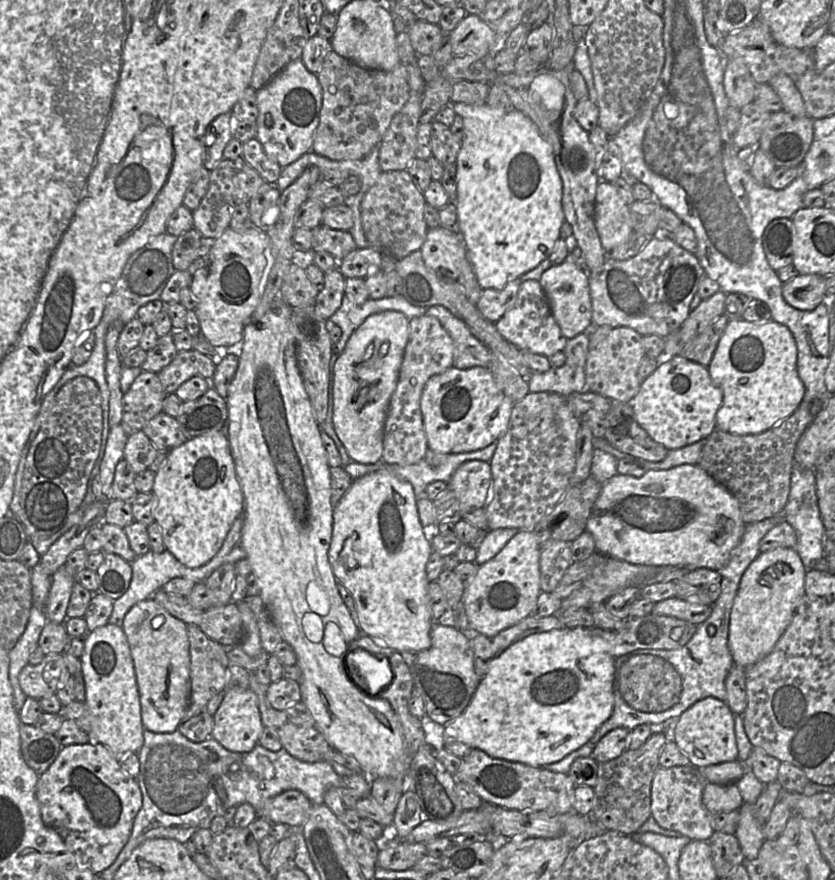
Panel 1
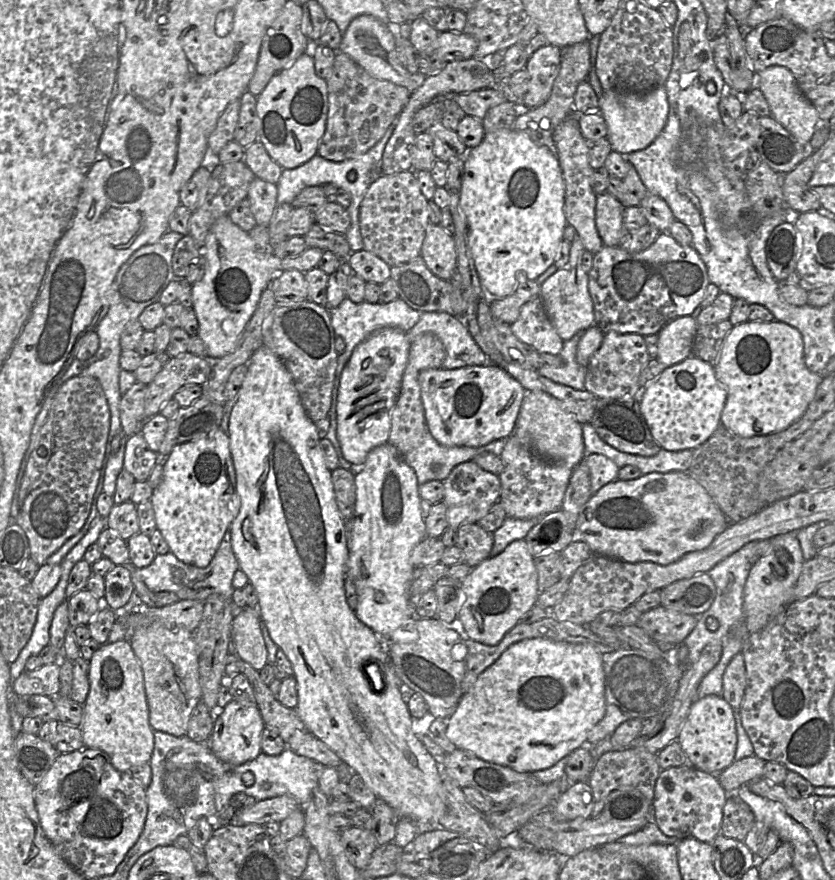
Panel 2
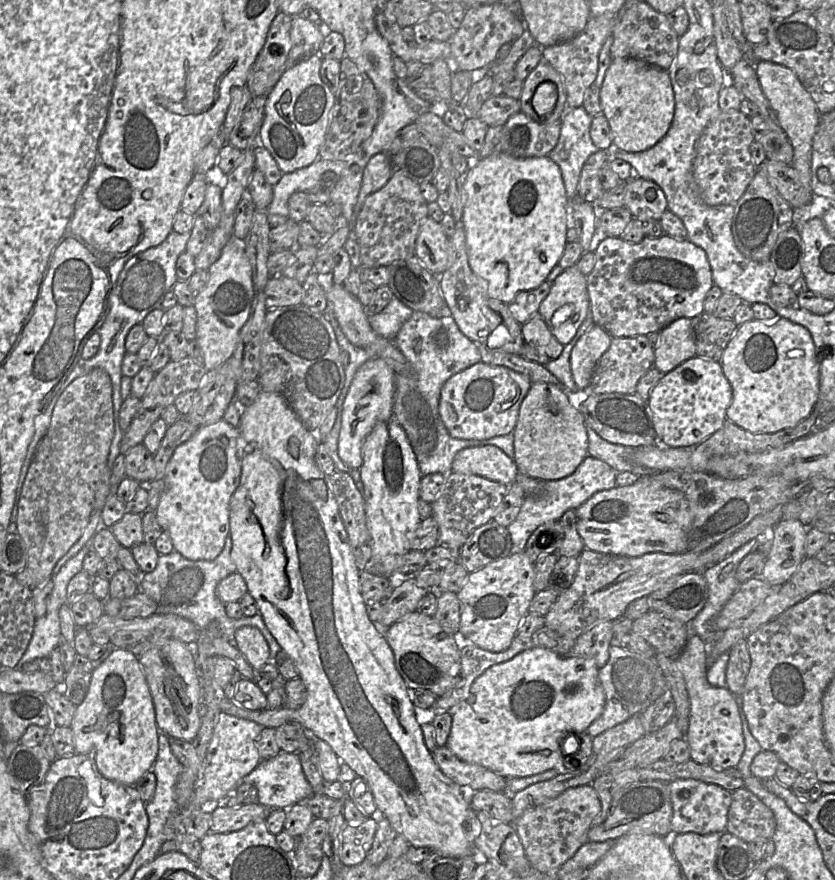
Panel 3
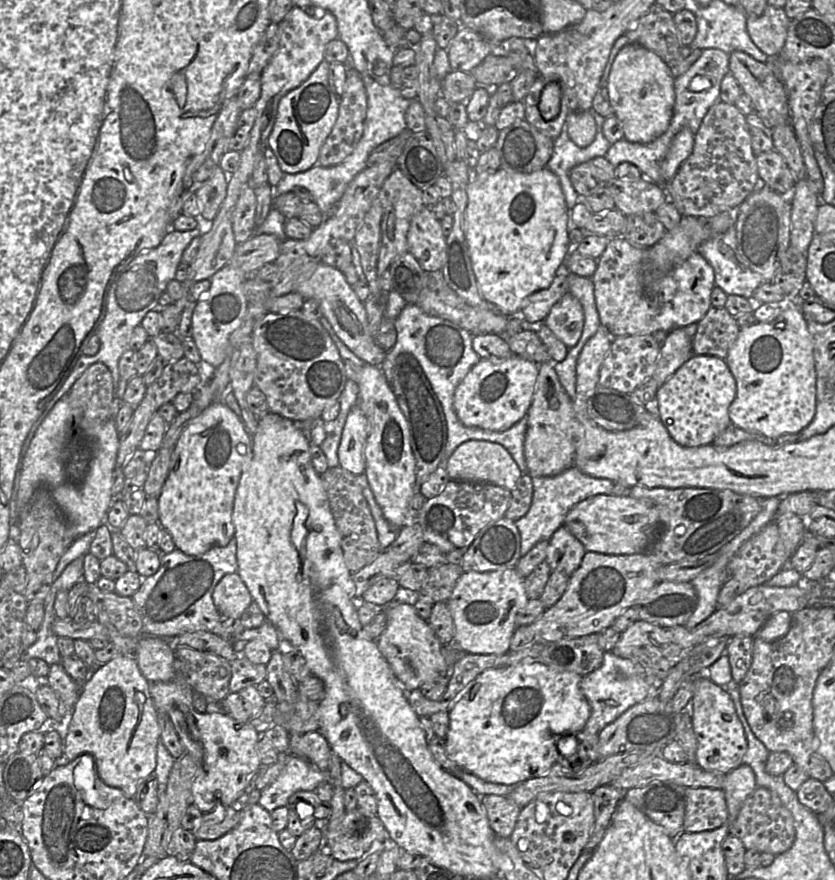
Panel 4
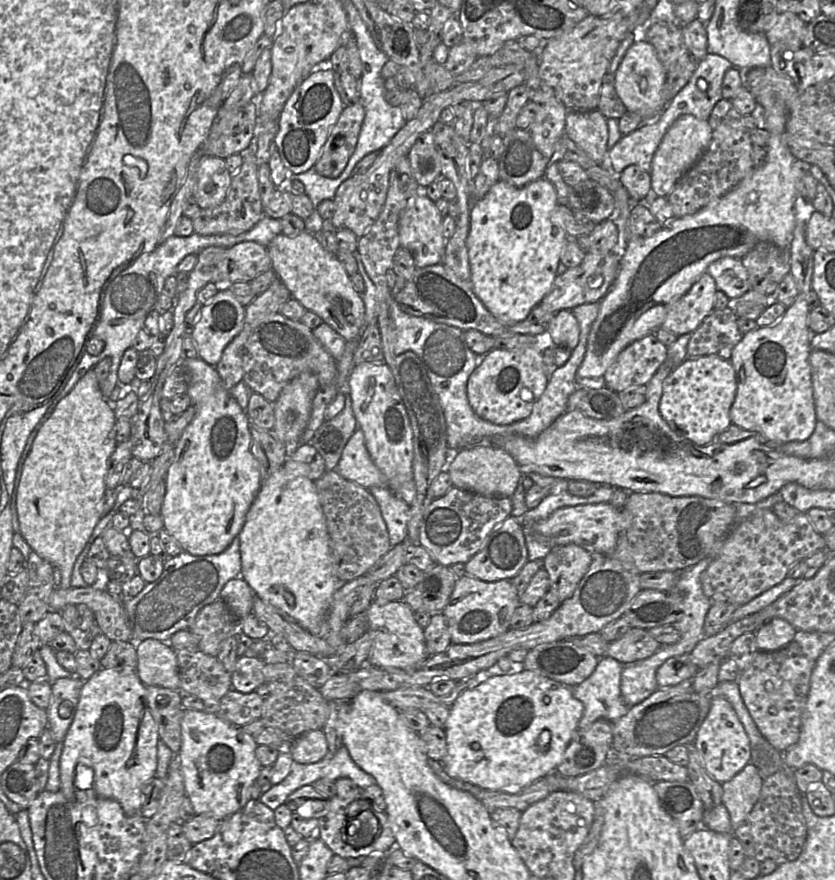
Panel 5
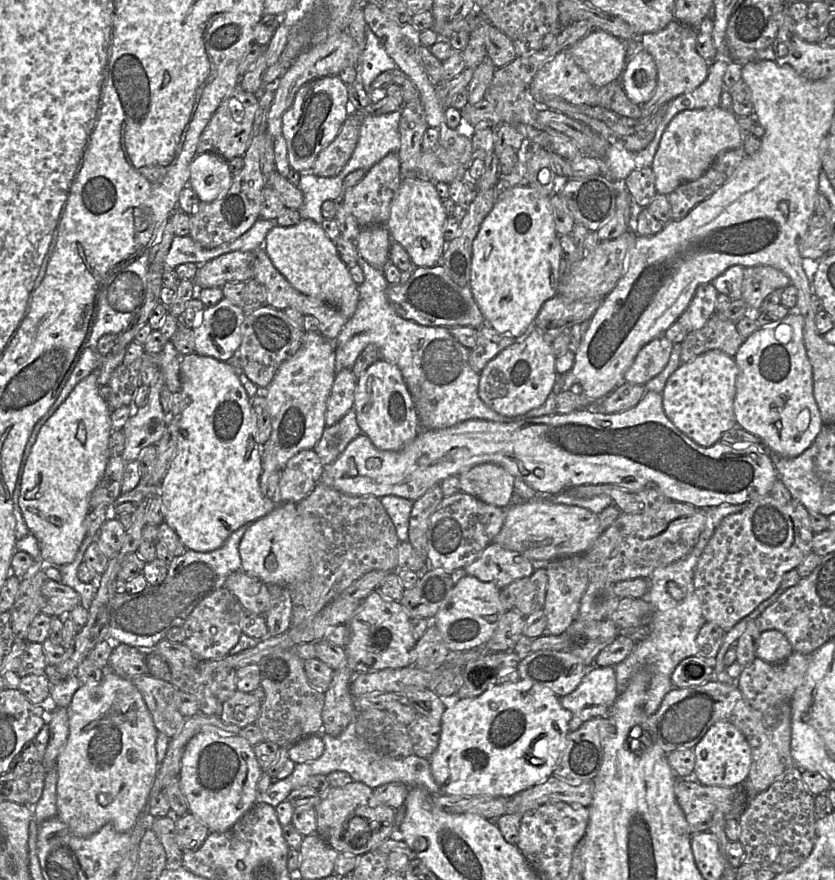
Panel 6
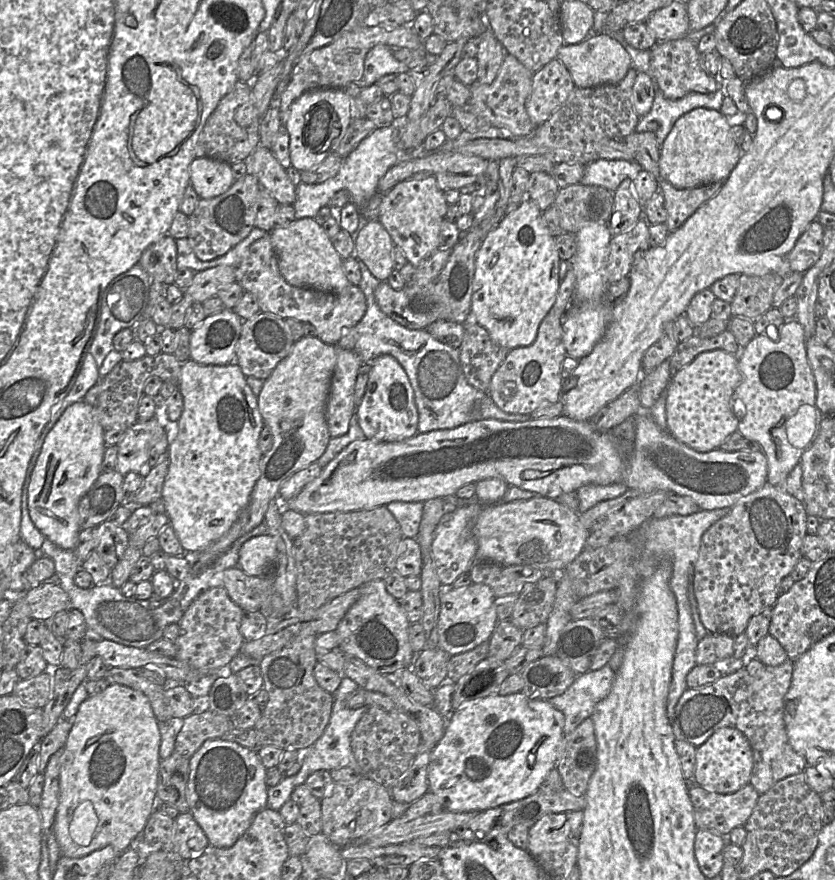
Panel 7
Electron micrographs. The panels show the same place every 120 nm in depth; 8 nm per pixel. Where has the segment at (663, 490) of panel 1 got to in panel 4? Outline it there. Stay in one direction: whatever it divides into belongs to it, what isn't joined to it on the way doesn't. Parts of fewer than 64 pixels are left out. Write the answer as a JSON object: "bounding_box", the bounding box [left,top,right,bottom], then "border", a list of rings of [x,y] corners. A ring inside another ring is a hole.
{"bounding_box":[563,495,659,555],"border":[[[596,495],[575,505],[563,525],[583,544],[586,551],[610,555],[646,552],[659,537],[659,514],[654,506],[631,496]]]}

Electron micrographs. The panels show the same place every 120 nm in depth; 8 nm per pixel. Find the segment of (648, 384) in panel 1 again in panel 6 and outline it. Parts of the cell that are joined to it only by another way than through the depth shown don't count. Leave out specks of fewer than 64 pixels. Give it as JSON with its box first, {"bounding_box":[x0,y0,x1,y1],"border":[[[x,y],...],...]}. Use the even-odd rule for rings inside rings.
{"bounding_box":[662,350,738,446],"border":[[[719,350],[707,351],[689,362],[682,363],[670,375],[662,391],[662,406],[666,416],[681,432],[698,445],[712,446],[721,439],[724,432],[737,424],[733,411],[737,374],[738,366],[734,358]]]}

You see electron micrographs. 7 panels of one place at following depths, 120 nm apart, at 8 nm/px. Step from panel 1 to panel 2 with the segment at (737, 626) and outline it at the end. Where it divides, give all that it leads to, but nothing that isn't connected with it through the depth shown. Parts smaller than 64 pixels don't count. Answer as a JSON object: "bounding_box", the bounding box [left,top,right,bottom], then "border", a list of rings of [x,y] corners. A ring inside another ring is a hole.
{"bounding_box":[744,532,804,633],"border":[[[795,532],[780,534],[771,539],[768,552],[753,564],[744,586],[744,623],[748,633],[764,628],[792,602],[792,588],[802,572],[804,561]]]}

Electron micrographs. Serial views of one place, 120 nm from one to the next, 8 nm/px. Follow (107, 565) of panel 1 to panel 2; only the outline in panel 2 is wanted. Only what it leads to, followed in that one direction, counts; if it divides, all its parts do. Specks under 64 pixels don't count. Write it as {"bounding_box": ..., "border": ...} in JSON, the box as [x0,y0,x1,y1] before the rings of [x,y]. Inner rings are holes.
{"bounding_box":[104,565,134,611],"border":[[[115,565],[105,576],[104,600],[113,611],[124,607],[130,600],[134,586],[130,571],[125,565]]]}

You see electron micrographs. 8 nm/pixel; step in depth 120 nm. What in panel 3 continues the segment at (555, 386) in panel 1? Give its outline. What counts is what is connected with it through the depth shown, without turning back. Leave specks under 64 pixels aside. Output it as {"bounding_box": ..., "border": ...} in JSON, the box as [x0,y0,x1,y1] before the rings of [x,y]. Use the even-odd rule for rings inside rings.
{"bounding_box":[546,314,594,401],"border":[[[589,314],[577,330],[577,333],[571,342],[564,345],[562,354],[558,358],[550,360],[549,363],[546,364],[547,370],[559,379],[562,387],[574,398],[575,401],[580,399],[581,391],[578,390],[572,375],[570,363],[571,353],[581,336],[594,324],[593,317]]]}

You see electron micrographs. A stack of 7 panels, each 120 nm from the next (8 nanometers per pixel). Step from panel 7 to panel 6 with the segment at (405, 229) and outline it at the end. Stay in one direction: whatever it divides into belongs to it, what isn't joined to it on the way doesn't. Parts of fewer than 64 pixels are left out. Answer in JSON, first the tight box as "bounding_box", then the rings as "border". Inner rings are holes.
{"bounding_box":[385,178,447,267],"border":[[[404,178],[392,200],[385,226],[392,241],[406,250],[414,267],[433,267],[441,261],[446,247],[444,226],[447,218],[433,181]]]}

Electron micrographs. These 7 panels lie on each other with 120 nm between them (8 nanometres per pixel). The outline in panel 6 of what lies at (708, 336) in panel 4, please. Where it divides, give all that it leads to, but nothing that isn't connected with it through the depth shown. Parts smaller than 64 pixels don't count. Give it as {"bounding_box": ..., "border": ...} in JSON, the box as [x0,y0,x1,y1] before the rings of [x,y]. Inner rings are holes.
{"bounding_box":[680,313,744,363],"border":[[[714,313],[703,328],[689,332],[680,344],[680,360],[686,363],[710,350],[719,350],[734,357],[744,339],[736,323]]]}

